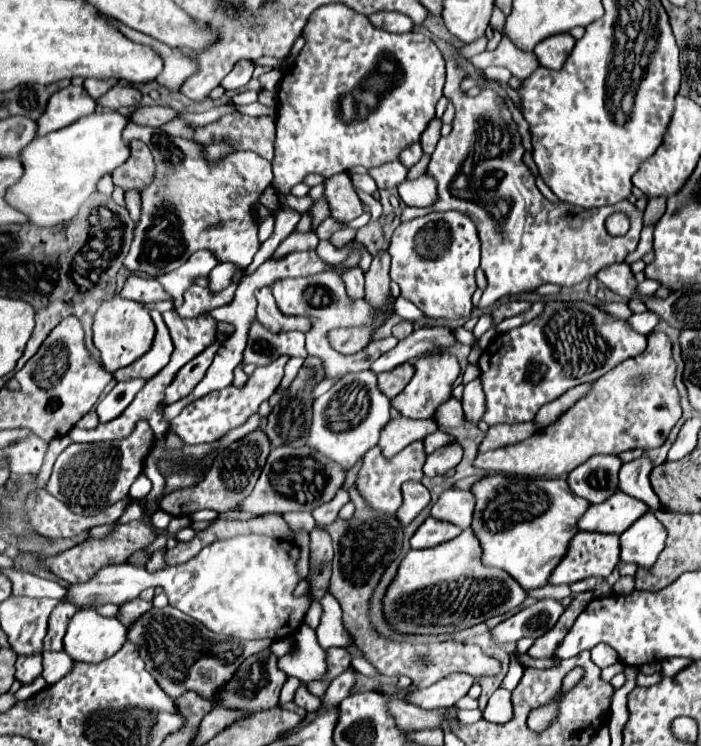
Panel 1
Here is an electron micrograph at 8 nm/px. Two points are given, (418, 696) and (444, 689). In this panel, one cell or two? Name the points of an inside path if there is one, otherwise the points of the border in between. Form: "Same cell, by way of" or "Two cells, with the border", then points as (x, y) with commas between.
Same cell, by way of (431, 692)

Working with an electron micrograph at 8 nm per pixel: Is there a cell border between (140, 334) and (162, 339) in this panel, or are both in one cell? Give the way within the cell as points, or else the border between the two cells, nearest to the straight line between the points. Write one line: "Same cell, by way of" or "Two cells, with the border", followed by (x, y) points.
Two cells, with the border (121, 369), (126, 368), (129, 364), (133, 364), (133, 362), (139, 360), (141, 356), (144, 356), (151, 350), (156, 334), (156, 326), (150, 312)

